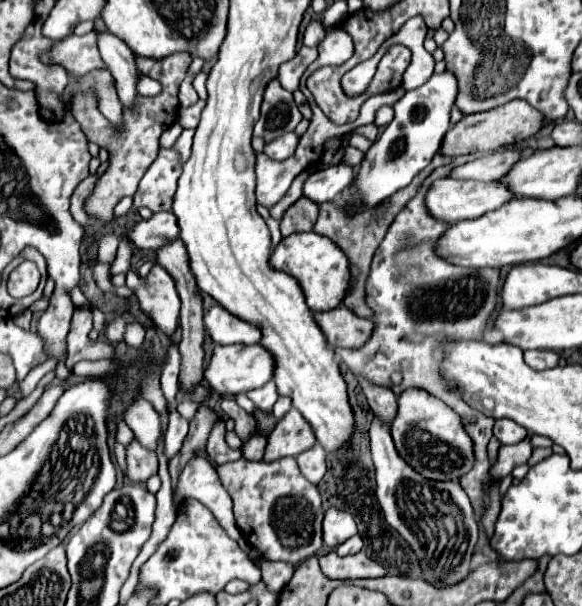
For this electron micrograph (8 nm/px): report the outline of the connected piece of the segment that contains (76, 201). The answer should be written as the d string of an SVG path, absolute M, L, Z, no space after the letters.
M87 176L87 178L75 188L70 199L71 216L83 227L92 226L96 223L95 219L87 216L85 210L83 210L83 202L85 202L87 194L91 194L95 182L97 182L97 176Z

